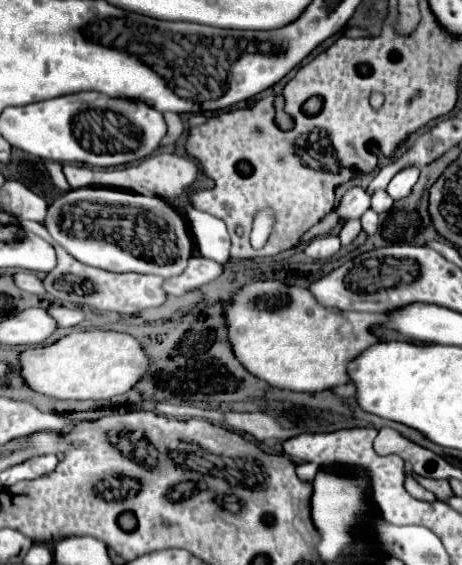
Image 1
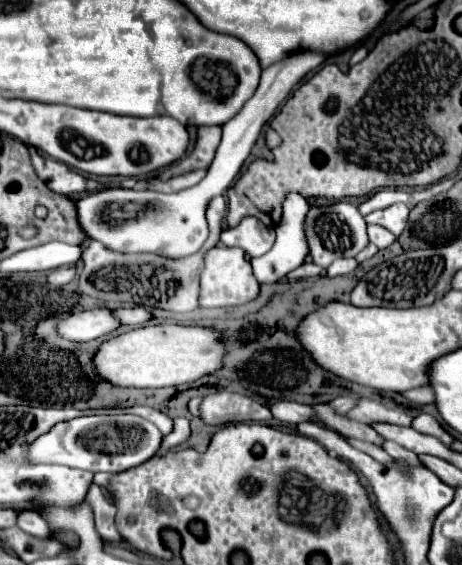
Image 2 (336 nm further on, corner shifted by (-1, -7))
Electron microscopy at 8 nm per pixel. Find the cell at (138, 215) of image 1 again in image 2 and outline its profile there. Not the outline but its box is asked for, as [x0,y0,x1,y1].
[76,53,324,257]

